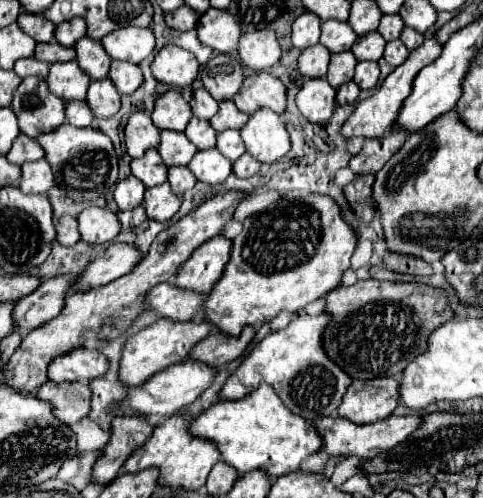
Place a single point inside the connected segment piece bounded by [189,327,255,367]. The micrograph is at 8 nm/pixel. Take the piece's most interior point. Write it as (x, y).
(217, 349)

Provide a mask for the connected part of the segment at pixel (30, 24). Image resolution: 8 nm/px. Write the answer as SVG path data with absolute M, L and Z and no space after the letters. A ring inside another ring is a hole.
M21 13L17 19L17 25L29 35L33 37L37 43L49 43L53 41L53 31L55 25L45 21L41 15L31 15L31 13Z

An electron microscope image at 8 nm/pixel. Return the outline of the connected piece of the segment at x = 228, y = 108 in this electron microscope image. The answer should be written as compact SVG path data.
M221 101L217 115L213 115L209 119L209 123L215 131L225 131L225 129L241 129L247 119L249 119L249 115L241 113L233 105L233 101Z

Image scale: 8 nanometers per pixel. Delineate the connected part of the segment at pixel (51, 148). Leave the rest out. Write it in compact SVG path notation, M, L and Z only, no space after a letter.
M69 123L59 125L53 133L45 133L37 137L39 145L45 151L45 159L53 169L55 185L63 191L65 197L81 203L81 201L95 201L103 197L115 183L117 183L117 153L113 143L107 135L93 127L73 127Z

